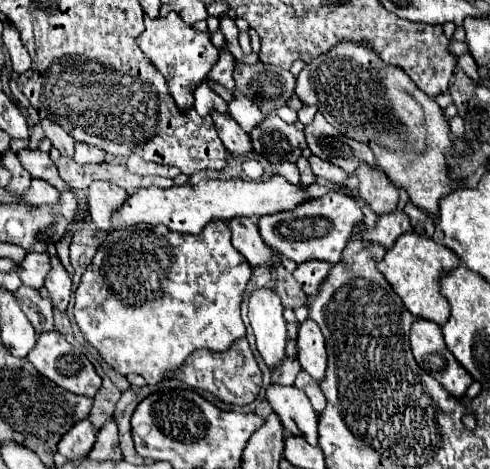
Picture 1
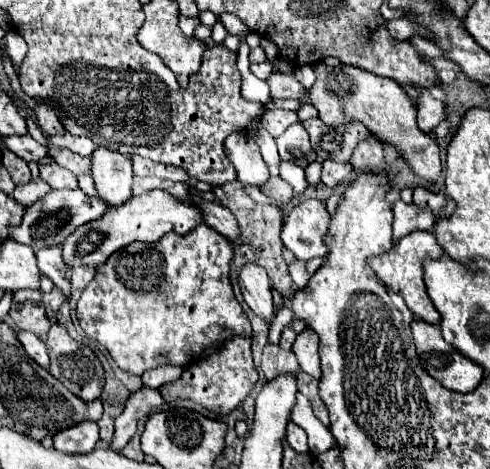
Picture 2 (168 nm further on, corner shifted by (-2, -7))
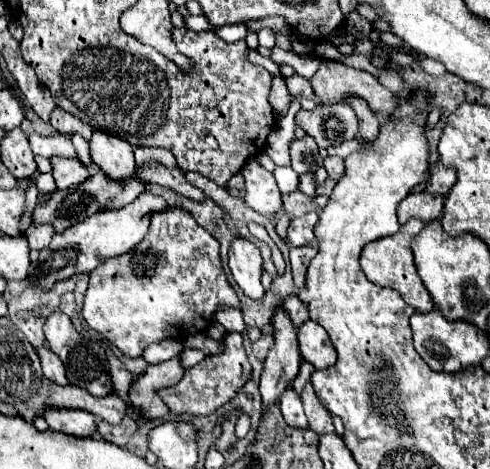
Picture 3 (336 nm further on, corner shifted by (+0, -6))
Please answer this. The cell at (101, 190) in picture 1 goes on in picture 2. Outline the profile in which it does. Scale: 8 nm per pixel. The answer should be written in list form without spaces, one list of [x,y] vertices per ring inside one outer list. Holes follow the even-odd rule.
[[[98,147],[92,155],[92,179],[98,199],[108,207],[120,207],[132,197],[132,163],[122,153]]]

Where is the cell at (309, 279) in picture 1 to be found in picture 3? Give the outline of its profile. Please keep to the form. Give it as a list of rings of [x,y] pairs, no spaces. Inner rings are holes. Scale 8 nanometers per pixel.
[[[302,246],[302,248],[290,248],[290,266],[292,266],[292,274],[294,274],[294,286],[302,288],[304,286],[304,278],[306,278],[306,270],[310,260],[316,256],[316,248],[314,246]]]

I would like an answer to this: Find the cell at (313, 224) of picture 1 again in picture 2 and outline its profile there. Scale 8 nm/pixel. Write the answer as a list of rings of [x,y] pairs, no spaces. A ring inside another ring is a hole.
[[[320,199],[302,201],[292,207],[284,217],[280,239],[286,249],[290,249],[298,261],[308,261],[312,257],[328,257],[330,247],[326,245],[330,225],[330,213],[326,203]]]

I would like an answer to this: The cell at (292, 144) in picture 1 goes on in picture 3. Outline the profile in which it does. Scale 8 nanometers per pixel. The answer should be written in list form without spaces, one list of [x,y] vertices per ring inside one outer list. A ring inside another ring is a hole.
[[[306,136],[302,140],[292,140],[290,156],[292,156],[292,168],[298,174],[316,172],[322,166],[318,146],[316,146],[314,138],[310,138],[310,136]]]

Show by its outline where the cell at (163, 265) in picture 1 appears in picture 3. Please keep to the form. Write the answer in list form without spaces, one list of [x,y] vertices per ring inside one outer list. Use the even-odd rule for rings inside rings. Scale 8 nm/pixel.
[[[166,208],[154,212],[150,218],[150,228],[142,242],[132,250],[108,258],[90,272],[90,286],[84,296],[82,316],[90,328],[106,336],[114,346],[118,346],[126,356],[138,358],[148,344],[160,342],[162,338],[182,340],[188,334],[208,330],[212,316],[220,304],[238,308],[238,296],[230,282],[226,280],[218,242],[198,226],[198,222],[182,208]]]

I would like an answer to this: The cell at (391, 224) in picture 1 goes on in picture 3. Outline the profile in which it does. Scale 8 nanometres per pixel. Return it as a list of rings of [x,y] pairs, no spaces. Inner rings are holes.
[[[410,192],[400,204],[398,204],[398,218],[400,222],[408,222],[410,218],[418,218],[422,222],[430,222],[434,218],[442,216],[446,196],[440,194],[428,194],[428,192]]]

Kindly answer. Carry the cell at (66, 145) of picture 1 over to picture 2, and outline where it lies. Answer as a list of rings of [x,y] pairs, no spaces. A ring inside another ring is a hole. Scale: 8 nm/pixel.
[[[38,101],[36,119],[38,119],[38,125],[40,125],[40,129],[44,133],[48,133],[48,135],[64,135],[64,125],[60,123],[60,119],[56,119],[56,113],[46,103]]]

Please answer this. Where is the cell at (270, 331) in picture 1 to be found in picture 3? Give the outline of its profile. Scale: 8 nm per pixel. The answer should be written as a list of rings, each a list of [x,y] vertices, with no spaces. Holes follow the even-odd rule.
[[[236,236],[230,244],[228,258],[230,258],[230,270],[238,286],[244,290],[244,294],[250,296],[252,300],[260,300],[264,292],[260,284],[260,274],[262,274],[260,250],[244,236]]]

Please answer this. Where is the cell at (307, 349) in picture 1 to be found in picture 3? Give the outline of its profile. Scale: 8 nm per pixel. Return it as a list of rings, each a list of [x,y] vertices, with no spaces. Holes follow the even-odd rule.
[[[308,320],[298,328],[298,342],[302,358],[310,360],[318,370],[324,370],[336,362],[336,350],[326,330],[314,320]]]

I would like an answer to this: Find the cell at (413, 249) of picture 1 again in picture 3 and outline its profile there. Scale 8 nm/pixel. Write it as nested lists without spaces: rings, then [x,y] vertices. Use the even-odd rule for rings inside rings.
[[[410,218],[406,224],[400,226],[400,230],[396,234],[368,242],[360,254],[360,268],[366,274],[366,278],[370,278],[370,282],[396,290],[404,298],[404,302],[410,304],[416,312],[430,312],[434,308],[434,302],[432,302],[426,286],[422,284],[418,272],[416,272],[414,256],[410,250],[410,242],[422,230],[422,224],[424,224],[422,220]]]

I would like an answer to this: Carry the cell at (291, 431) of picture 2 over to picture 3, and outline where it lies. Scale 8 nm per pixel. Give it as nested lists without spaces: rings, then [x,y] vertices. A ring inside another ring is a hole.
[[[288,386],[288,388],[282,392],[280,408],[282,408],[284,420],[286,420],[290,426],[308,428],[306,414],[304,414],[304,408],[302,408],[302,400],[300,400],[300,396],[294,392],[294,388],[292,388],[292,386]]]

